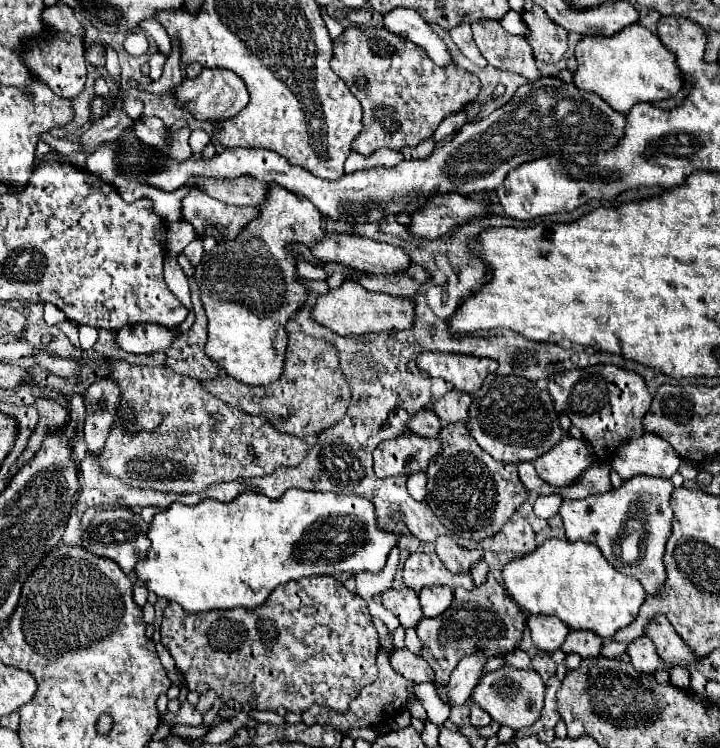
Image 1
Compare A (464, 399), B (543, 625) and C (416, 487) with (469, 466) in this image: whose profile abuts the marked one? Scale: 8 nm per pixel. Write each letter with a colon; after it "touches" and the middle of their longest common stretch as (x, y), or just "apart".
A: touches (455, 421)
B: apart
C: touches (425, 485)

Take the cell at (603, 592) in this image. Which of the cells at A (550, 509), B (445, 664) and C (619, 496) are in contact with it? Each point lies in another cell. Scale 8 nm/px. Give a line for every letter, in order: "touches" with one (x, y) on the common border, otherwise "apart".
A: apart
B: touches (512, 600)
C: touches (610, 563)

